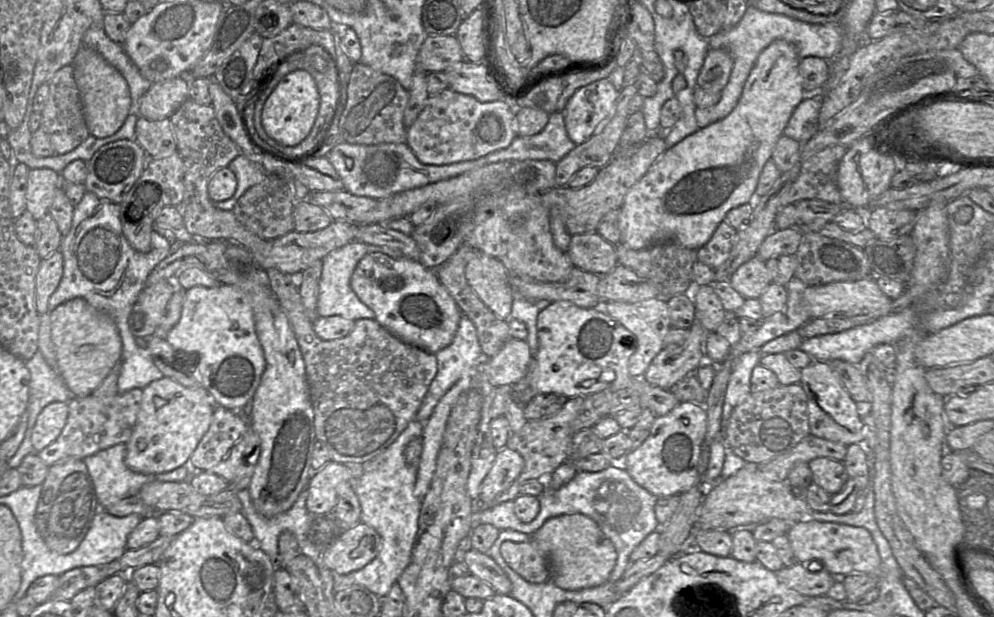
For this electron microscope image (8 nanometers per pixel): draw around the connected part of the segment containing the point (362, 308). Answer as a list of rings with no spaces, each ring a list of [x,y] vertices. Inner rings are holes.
[[[354,240],[341,248],[331,251],[322,259],[322,273],[317,300],[318,317],[341,316],[353,321],[359,319],[375,320],[375,313],[357,297],[350,287],[351,276],[359,261],[365,255],[374,252],[383,253],[394,259],[404,258],[404,255],[397,249]]]

